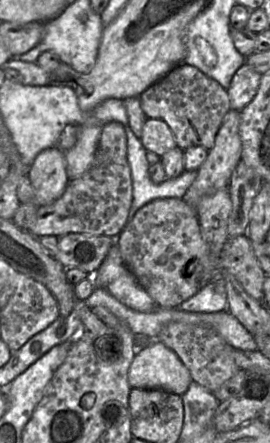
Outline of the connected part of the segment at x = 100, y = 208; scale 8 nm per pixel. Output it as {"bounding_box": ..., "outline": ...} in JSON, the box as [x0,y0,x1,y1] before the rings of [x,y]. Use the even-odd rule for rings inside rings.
{"bounding_box":[29,121,133,238],"outline":[[[116,121],[108,122],[102,128],[91,167],[81,177],[71,180],[60,198],[37,208],[36,220],[29,232],[36,237],[78,233],[115,238],[129,222],[132,199],[133,183],[124,126]]]}

